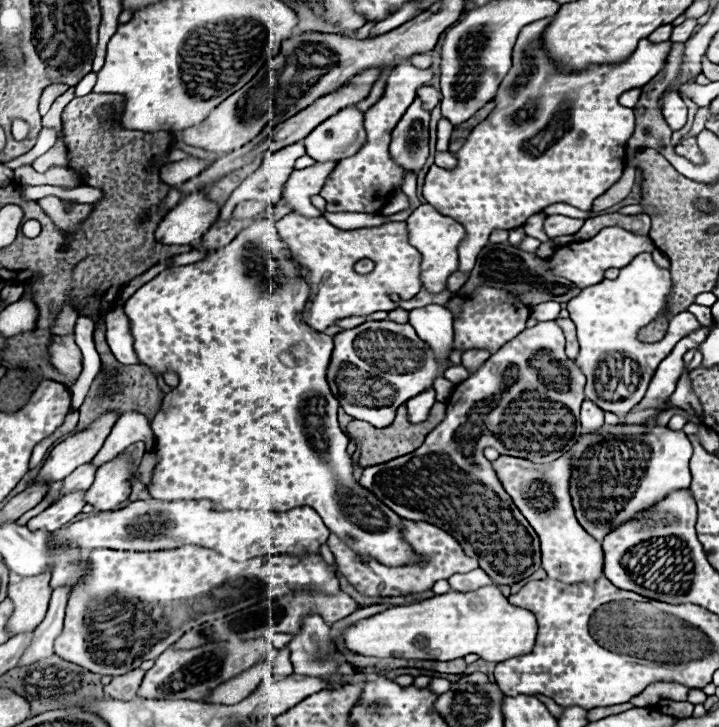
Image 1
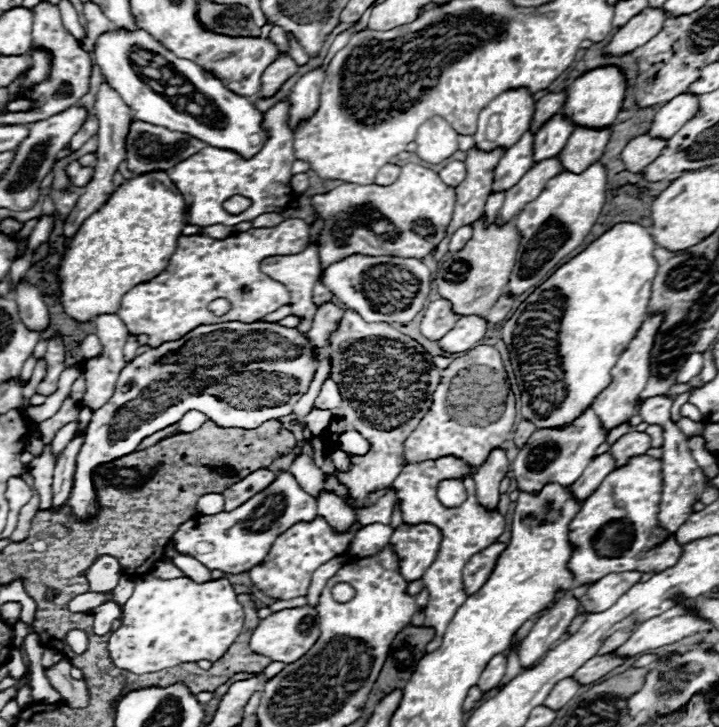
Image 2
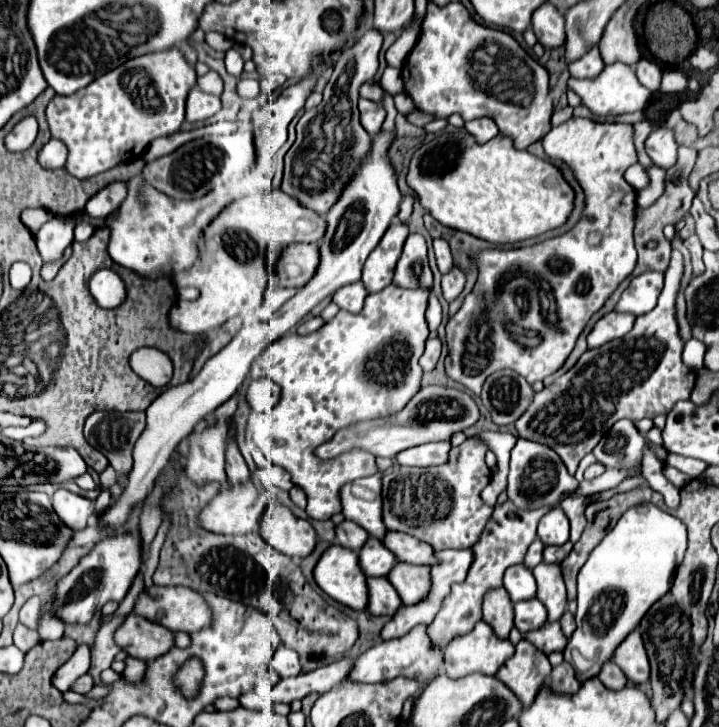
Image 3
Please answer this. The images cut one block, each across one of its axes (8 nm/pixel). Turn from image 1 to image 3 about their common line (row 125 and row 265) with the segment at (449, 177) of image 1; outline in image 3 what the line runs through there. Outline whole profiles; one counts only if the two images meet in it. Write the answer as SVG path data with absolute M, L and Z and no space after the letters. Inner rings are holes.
M572 116L560 126L554 126L542 140L544 152L550 158L558 158L566 162L572 170L580 186L586 194L586 210L582 220L568 232L556 238L548 238L528 248L518 250L482 250L476 254L478 258L478 282L474 290L464 298L462 308L448 320L446 324L446 340L448 340L448 358L446 358L446 374L464 384L474 394L480 394L484 380L496 370L516 370L530 384L536 380L544 380L562 368L566 358L570 356L576 338L596 314L612 292L620 286L624 278L628 278L636 264L636 248L634 248L634 212L636 212L636 190L624 180L624 170L632 164L638 164L636 148L632 142L634 128L630 124L600 124L590 118ZM592 232L600 232L600 244L590 240Z

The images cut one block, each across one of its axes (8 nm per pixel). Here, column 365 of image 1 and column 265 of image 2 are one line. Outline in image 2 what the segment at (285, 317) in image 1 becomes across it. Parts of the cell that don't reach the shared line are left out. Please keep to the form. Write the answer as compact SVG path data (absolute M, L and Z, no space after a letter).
M280 472L276 480L254 498L244 502L232 512L220 512L214 516L194 516L186 520L172 536L176 548L184 554L200 560L208 570L222 570L240 574L260 564L274 544L276 536L298 522L312 522L318 516L316 500L306 494L290 472Z

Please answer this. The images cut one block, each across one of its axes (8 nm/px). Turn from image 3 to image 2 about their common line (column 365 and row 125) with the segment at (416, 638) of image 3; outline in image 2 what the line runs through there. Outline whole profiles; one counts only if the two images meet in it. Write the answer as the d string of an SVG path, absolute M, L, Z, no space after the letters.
M688 92L672 98L654 116L650 134L662 136L666 140L672 138L698 112L698 98L700 98L698 94L688 94Z

